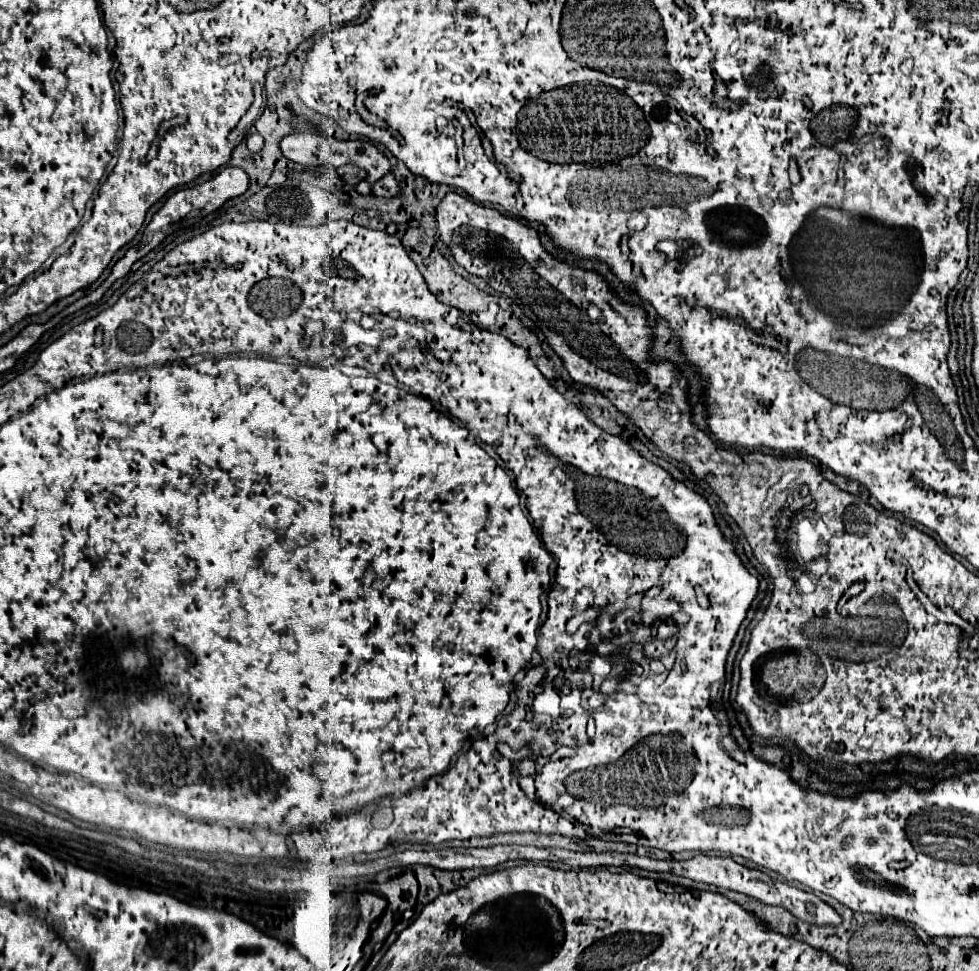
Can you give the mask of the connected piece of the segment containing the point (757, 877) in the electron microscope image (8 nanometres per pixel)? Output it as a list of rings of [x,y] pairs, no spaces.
[[[542,849],[542,861],[548,861],[556,857],[558,861],[572,861],[568,863],[574,869],[592,869],[592,867],[618,867],[618,865],[628,865],[628,867],[640,867],[644,871],[656,871],[656,873],[674,873],[680,877],[688,877],[694,881],[702,881],[702,883],[710,883],[722,889],[730,889],[730,891],[738,891],[744,895],[750,895],[766,905],[778,905],[784,907],[788,913],[792,913],[794,917],[810,923],[810,925],[842,925],[842,917],[828,905],[824,903],[820,897],[816,897],[810,891],[802,891],[798,887],[792,887],[788,883],[780,883],[770,879],[766,873],[756,871],[756,869],[746,869],[742,865],[738,865],[736,861],[732,861],[730,857],[708,857],[708,855],[696,855],[690,861],[658,861],[658,859],[650,859],[650,857],[638,857],[638,855],[622,855],[622,853],[574,853],[574,851],[564,851],[564,849]]]

